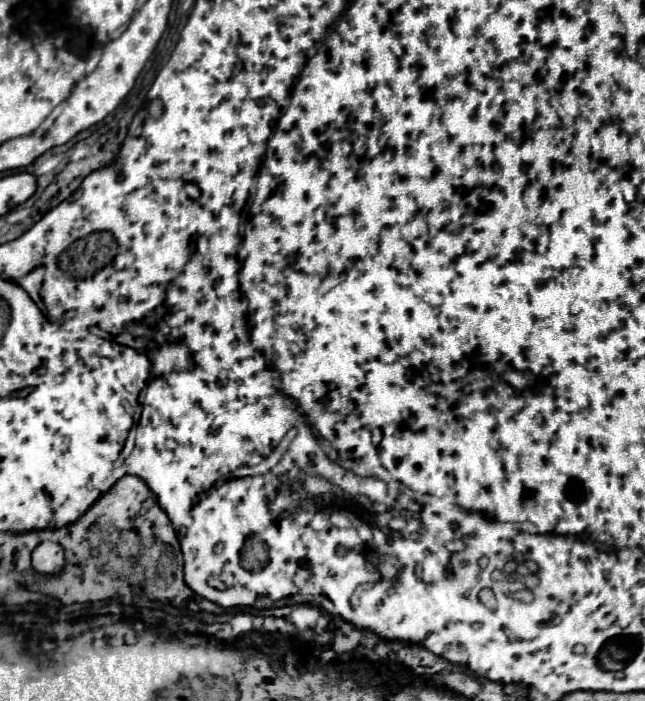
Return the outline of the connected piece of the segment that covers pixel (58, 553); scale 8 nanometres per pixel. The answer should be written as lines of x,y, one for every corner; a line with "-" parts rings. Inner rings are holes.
42,541
32,551
32,567
38,573
58,573
64,567
64,549
60,543

